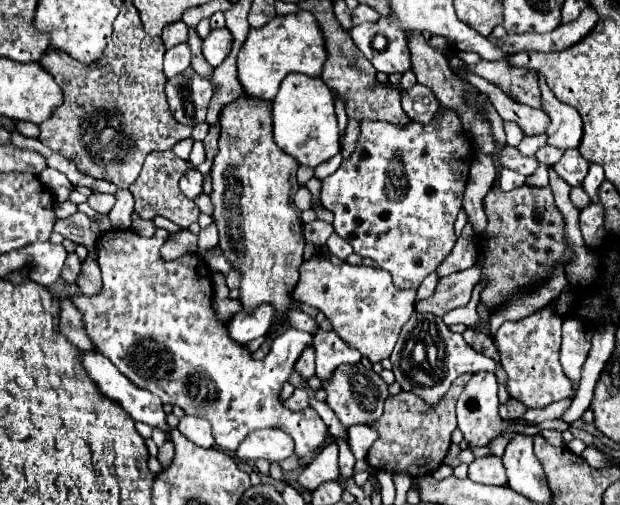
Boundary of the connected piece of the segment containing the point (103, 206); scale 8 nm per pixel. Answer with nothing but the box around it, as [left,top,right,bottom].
[87,192,115,214]

